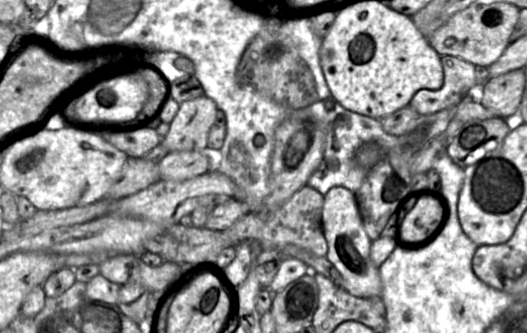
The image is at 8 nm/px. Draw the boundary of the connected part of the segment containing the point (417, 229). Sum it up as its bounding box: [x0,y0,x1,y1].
[398,196,442,244]

